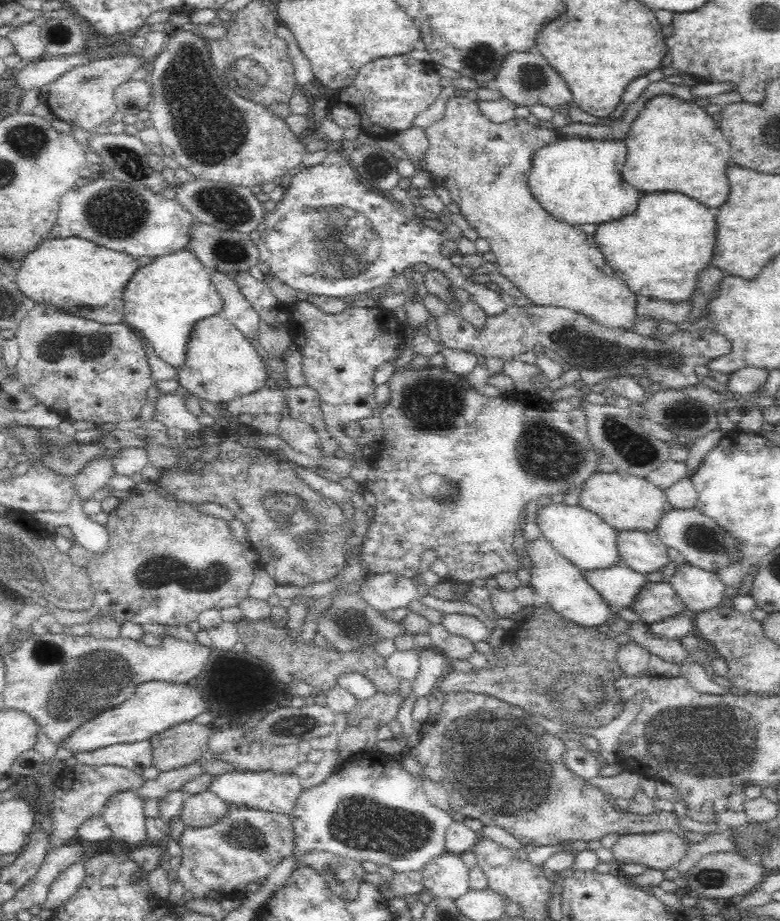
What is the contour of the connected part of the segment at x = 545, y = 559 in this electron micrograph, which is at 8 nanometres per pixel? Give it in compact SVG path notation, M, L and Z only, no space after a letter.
M538 536L534 541L525 543L524 550L532 562L530 569L530 585L538 594L540 601L549 605L554 612L563 616L566 620L584 626L594 628L596 626L609 625L615 618L615 610L600 596L600 593L585 579L582 571L576 568L568 559L554 550L548 539Z

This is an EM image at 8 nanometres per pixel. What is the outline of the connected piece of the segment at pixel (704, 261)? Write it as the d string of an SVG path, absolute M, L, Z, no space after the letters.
M654 193L642 196L633 215L598 225L593 238L612 271L640 298L682 304L694 300L700 272L712 262L716 218L686 195Z

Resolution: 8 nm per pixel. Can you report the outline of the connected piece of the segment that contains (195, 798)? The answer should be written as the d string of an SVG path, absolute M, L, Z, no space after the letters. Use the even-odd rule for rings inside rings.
M207 790L186 797L180 816L186 829L214 827L231 814L228 803Z

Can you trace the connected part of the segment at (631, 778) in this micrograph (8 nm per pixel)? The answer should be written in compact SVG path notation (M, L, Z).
M622 770L622 772L614 776L596 775L592 778L585 778L583 781L594 788L598 788L609 798L625 798L626 800L630 800L634 796L634 793L640 790L638 777L639 775L636 773Z

